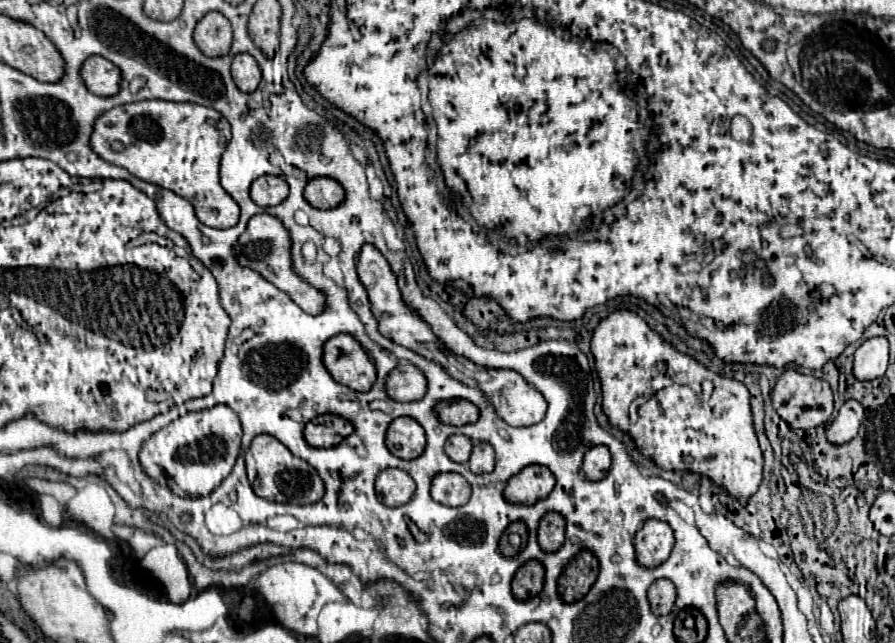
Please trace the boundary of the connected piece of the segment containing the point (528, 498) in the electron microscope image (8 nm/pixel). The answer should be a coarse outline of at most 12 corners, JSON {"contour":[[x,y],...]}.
{"contour":[[532,464],[508,480],[510,502],[534,504],[552,492],[554,474]]}

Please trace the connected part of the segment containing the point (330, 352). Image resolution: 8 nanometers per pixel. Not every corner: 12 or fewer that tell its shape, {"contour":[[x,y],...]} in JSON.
{"contour":[[350,334],[324,344],[324,366],[336,382],[368,392],[374,362]]}

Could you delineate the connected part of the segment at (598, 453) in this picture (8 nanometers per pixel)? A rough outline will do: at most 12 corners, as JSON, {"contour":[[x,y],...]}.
{"contour":[[598,444],[586,452],[588,480],[602,480],[612,464],[610,450]]}

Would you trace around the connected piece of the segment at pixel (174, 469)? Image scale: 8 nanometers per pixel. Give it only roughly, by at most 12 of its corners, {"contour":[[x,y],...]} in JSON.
{"contour":[[226,404],[144,442],[148,476],[182,498],[232,472],[242,424]]}

